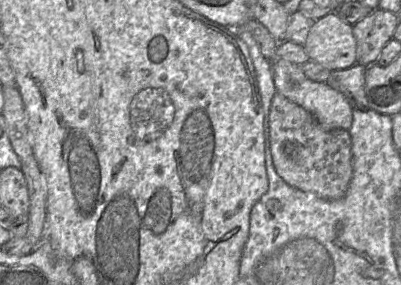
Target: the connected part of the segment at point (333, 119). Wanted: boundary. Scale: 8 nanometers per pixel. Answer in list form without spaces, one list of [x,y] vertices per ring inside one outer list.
[[[279,58],[271,63],[277,93],[310,112],[324,130],[350,129],[353,108],[341,92],[333,89],[326,82],[316,82],[307,78],[301,65]]]

